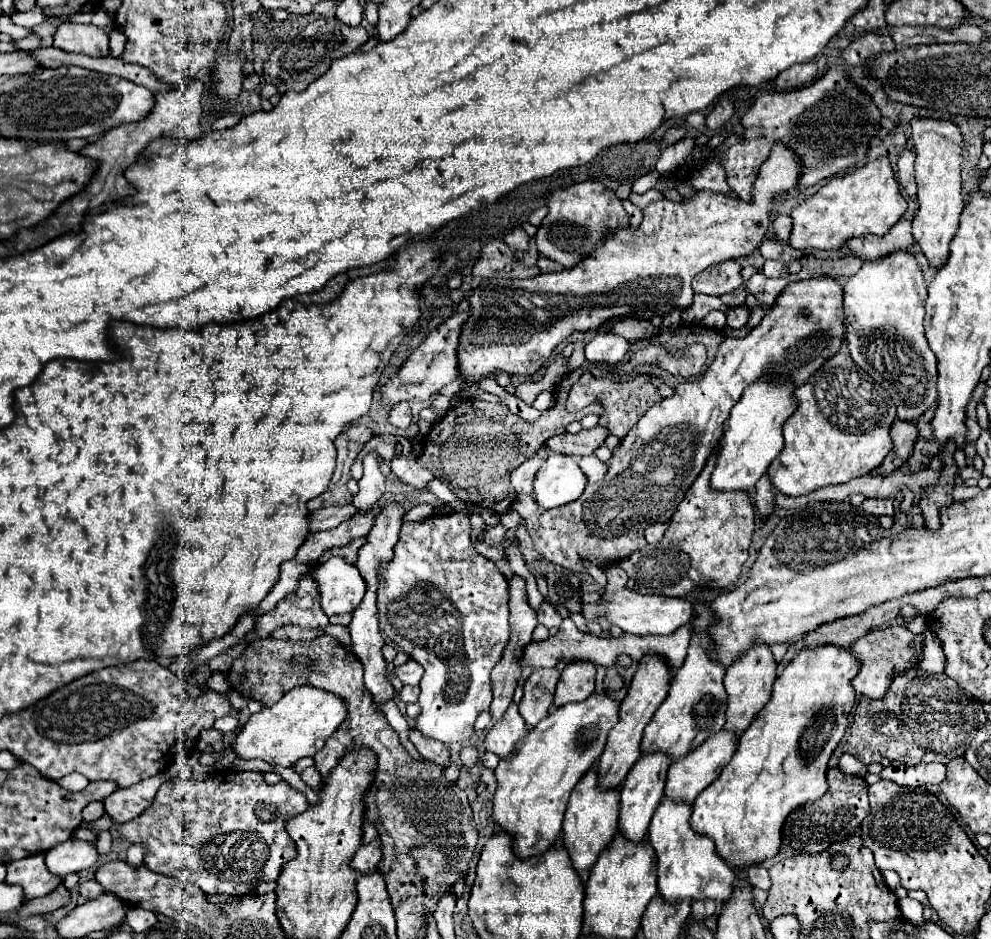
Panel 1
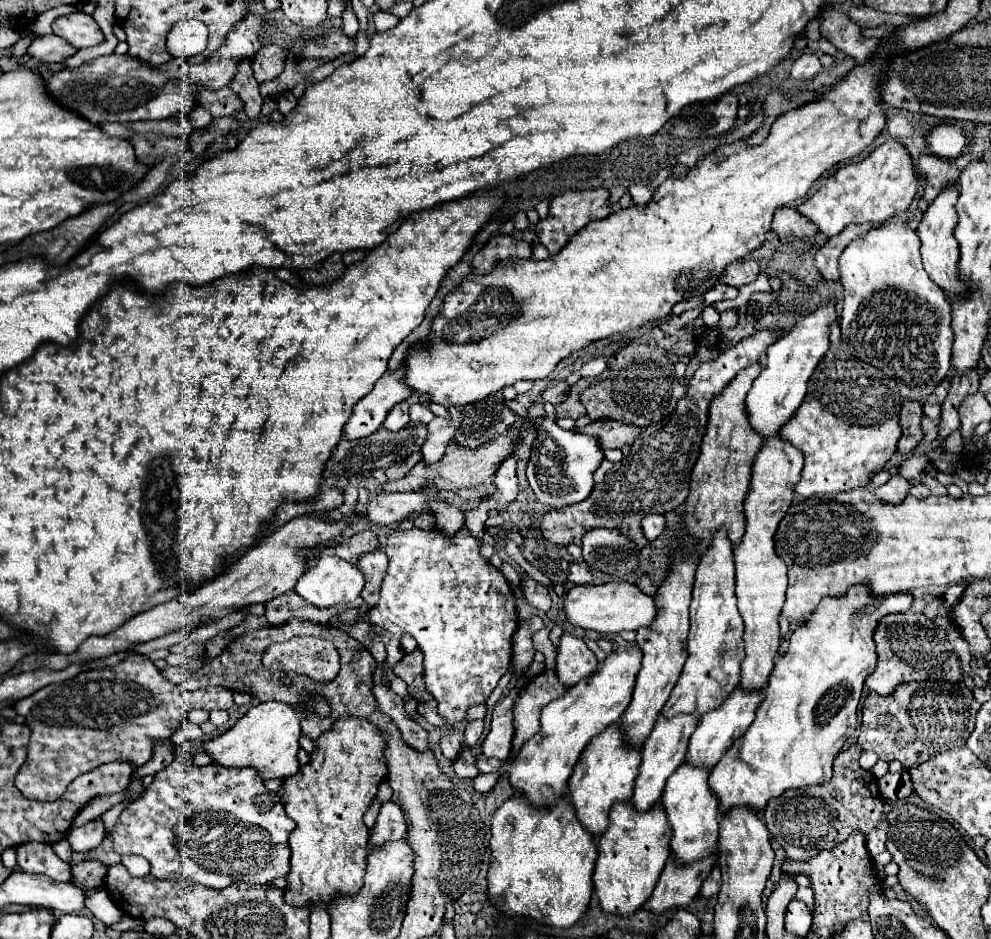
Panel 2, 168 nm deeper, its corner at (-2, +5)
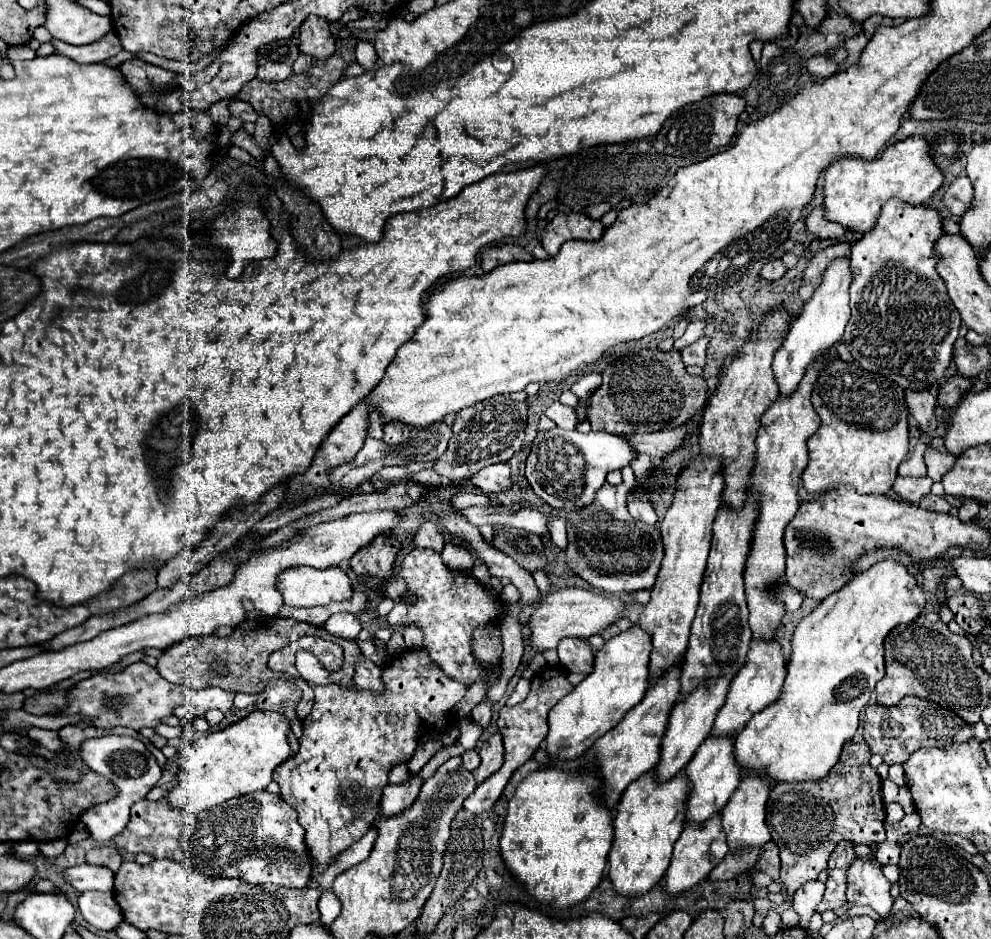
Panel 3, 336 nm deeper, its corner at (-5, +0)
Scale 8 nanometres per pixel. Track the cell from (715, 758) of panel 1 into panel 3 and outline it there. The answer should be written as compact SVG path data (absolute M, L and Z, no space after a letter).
M776 637L770 639L770 641L766 641L766 639L752 639L750 641L748 659L746 659L744 667L738 671L738 675L734 677L732 685L730 685L728 699L726 699L724 707L720 709L716 721L714 721L712 735L738 733L748 723L748 719L754 713L758 713L760 709L764 709L766 705L776 701L776 697L780 695L784 679L786 679L786 659L782 655L782 645L776 641Z

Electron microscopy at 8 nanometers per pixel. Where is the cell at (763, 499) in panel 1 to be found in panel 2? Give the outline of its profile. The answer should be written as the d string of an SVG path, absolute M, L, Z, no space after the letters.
M779 436L769 442L769 446L761 446L757 458L753 462L753 478L749 486L749 494L745 498L745 518L747 530L741 544L735 548L735 568L737 568L737 600L739 612L745 622L743 642L745 642L745 658L741 662L741 682L739 688L745 692L759 692L767 686L769 674L775 664L775 656L779 652L779 612L785 602L787 590L787 566L775 554L775 530L785 516L787 508L793 500L793 486L801 474L803 454L789 446L789 442L781 442Z

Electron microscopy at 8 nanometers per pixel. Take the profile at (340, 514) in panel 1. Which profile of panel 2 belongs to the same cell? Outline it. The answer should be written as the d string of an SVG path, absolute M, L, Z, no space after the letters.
M403 492L403 494L377 494L365 506L363 516L375 524L391 526L401 522L413 514L427 510L425 498L419 492Z

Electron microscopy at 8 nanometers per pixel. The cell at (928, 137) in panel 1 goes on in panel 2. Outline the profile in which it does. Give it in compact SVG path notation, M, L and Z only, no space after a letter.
M949 184L945 186L937 198L927 206L919 228L917 228L917 236L921 240L921 256L923 256L923 268L927 270L927 274L949 294L961 294L965 292L963 282L959 282L957 278L957 262L959 262L959 244L953 236L953 230L957 226L957 212L955 212L955 204L959 200L959 188L957 184Z

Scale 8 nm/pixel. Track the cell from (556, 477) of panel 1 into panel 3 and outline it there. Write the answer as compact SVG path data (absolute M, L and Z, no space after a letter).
M554 427L550 431L538 431L530 455L526 459L526 479L534 493L542 497L554 509L576 509L592 501L596 489L602 487L606 475L614 469L630 465L638 453L622 435L612 435L606 431L566 431Z

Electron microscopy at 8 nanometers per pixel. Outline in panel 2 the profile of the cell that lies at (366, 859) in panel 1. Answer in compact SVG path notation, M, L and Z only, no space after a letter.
M389 800L381 806L377 822L371 828L369 846L375 850L387 842L397 842L397 840L405 838L405 830L407 830L407 826L405 826L405 818L401 814L401 808Z

